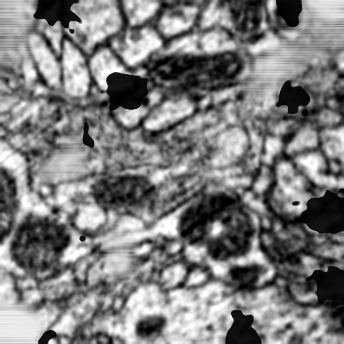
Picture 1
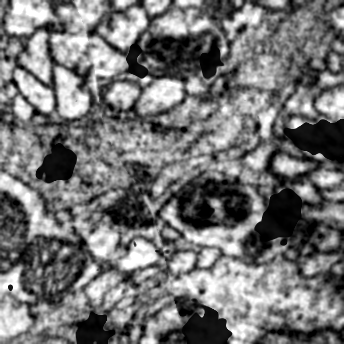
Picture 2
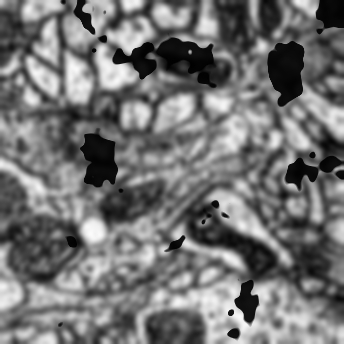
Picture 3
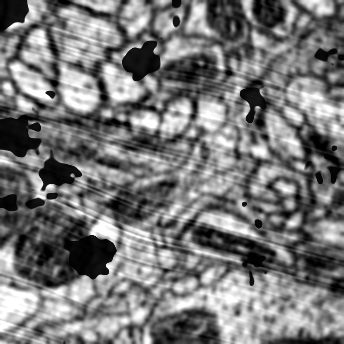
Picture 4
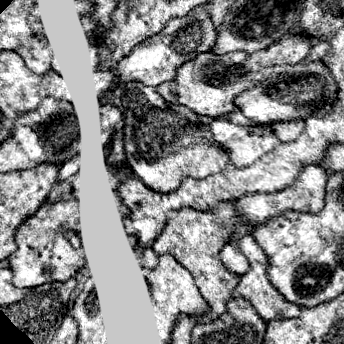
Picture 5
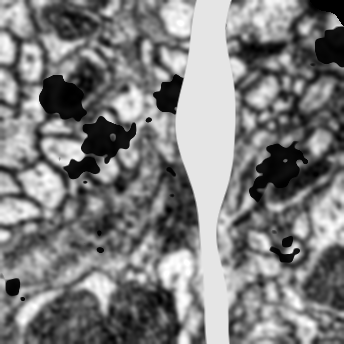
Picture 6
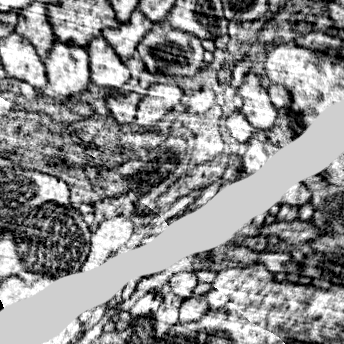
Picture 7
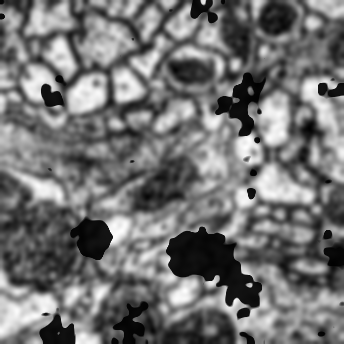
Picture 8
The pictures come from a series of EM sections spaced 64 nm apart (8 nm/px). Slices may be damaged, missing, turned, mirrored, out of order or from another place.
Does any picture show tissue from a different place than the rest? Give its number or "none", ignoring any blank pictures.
5

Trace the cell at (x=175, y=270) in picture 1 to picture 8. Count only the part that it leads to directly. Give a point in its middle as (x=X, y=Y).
(x=190, y=290)

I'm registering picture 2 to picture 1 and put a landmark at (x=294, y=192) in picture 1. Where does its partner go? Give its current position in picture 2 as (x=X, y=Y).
(x=293, y=155)

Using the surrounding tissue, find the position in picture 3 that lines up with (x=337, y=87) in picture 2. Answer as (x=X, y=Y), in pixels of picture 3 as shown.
(x=343, y=108)

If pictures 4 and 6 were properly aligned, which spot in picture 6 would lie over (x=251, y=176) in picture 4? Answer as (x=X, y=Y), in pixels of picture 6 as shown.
(x=241, y=107)

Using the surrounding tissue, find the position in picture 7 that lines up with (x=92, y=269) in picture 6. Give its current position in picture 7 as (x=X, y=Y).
(x=59, y=176)

